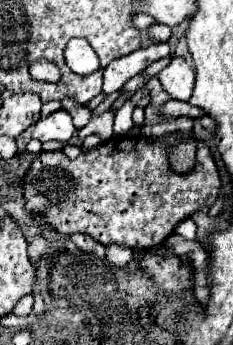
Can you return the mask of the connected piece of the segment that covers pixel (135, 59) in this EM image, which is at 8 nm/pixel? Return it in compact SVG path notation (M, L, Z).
M154 43L146 49L138 49L126 57L114 59L106 69L104 69L104 87L102 95L112 95L114 91L120 91L128 79L140 73L140 65L150 65L156 59L162 59L170 55L168 43Z

